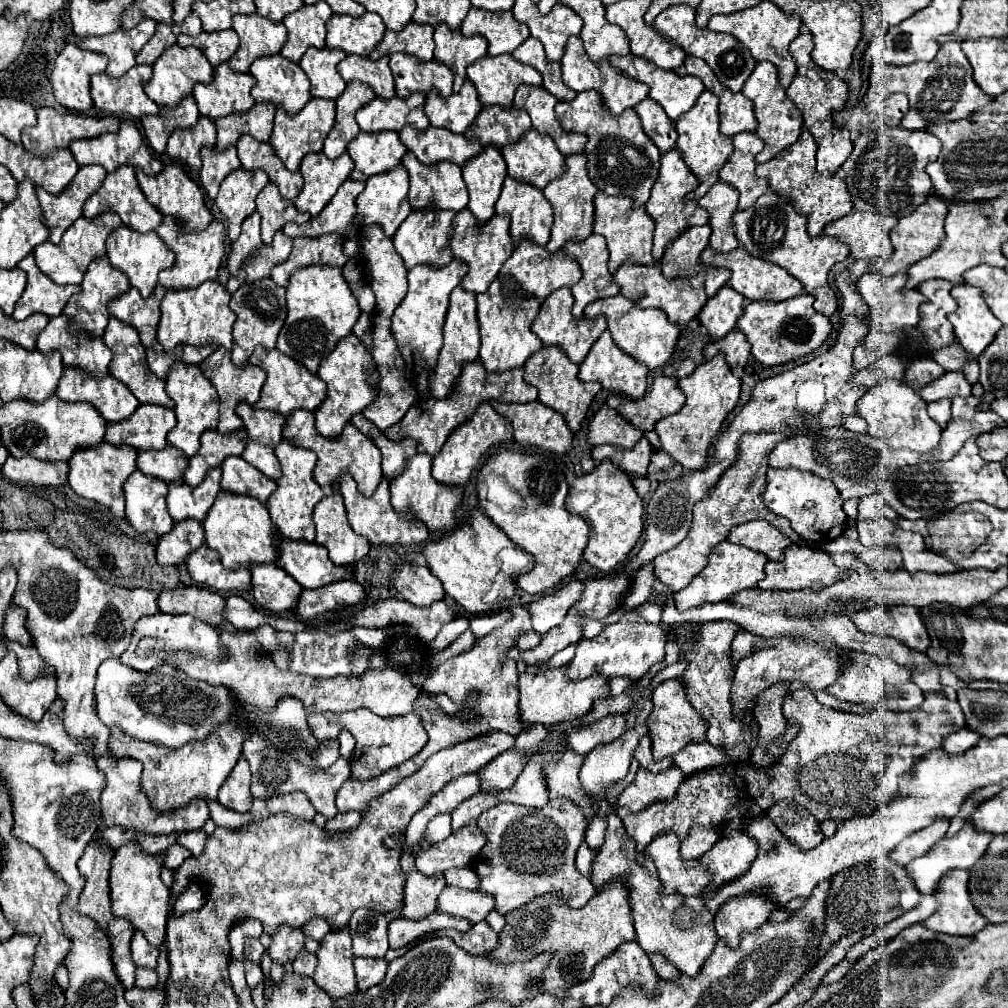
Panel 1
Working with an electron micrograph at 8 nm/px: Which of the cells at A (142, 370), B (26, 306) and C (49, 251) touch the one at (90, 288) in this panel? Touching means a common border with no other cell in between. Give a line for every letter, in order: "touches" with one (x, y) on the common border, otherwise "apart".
A: touches (106, 326)
B: touches (70, 299)
C: touches (87, 266)

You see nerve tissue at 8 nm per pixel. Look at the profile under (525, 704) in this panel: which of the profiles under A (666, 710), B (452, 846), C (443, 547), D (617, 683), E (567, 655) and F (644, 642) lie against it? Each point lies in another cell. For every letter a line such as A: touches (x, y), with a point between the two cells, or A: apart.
A: apart
B: apart
C: apart
D: touches (607, 686)
E: touches (550, 669)
F: touches (582, 678)

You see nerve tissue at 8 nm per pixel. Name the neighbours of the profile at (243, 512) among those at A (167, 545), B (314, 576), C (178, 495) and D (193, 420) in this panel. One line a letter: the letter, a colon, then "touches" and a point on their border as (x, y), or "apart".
A: touches (203, 532)
B: touches (278, 551)
C: touches (211, 506)
D: apart

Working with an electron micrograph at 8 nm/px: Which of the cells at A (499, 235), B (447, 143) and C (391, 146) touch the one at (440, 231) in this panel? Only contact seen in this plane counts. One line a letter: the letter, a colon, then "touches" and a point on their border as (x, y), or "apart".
A: touches (450, 236)
B: apart
C: apart

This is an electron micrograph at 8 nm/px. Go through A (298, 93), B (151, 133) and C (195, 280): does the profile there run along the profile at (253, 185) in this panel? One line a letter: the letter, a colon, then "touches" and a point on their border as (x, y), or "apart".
A: apart
B: apart
C: touches (225, 226)

